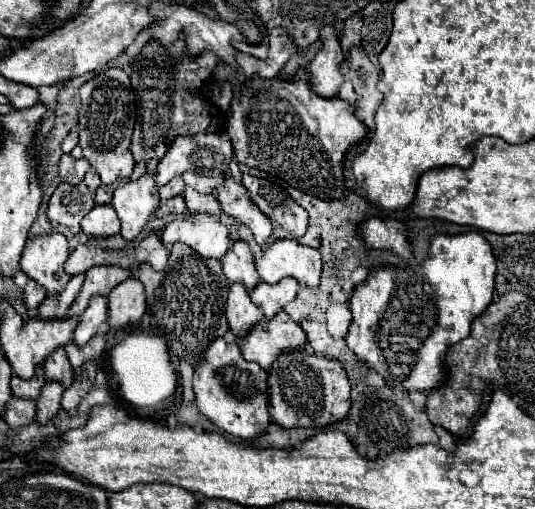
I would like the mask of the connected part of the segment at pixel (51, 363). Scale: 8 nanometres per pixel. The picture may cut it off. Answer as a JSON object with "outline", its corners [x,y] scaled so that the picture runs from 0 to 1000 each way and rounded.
{"outline":[[[110,684],[110,692],[99,692],[84,707],[80,723],[84,723],[84,747],[88,750],[110,750],[121,762],[129,762],[133,750],[136,750],[136,743],[140,743],[136,727],[133,727],[133,715],[129,715],[125,695],[121,695],[118,684]]]}

